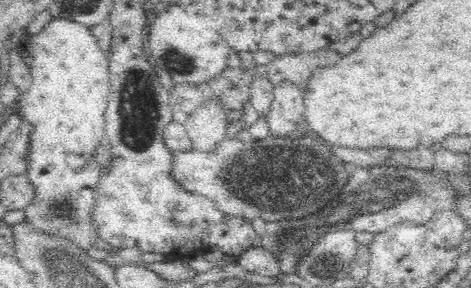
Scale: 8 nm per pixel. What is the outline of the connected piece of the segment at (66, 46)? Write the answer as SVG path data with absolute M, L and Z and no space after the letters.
M55 16L41 29L29 31L21 51L29 53L31 61L28 64L32 83L27 92L19 95L16 111L33 124L31 153L29 153L31 165L27 175L37 186L39 193L37 199L24 209L26 220L45 232L59 232L67 236L85 250L91 249L95 246L95 243L91 243L91 229L93 229L90 216L91 187L95 187L98 178L98 175L95 177L95 171L99 171L100 166L92 158L92 149L97 141L104 137L101 117L103 117L103 107L107 107L109 58L100 49L97 37L93 35L89 25L69 16Z

